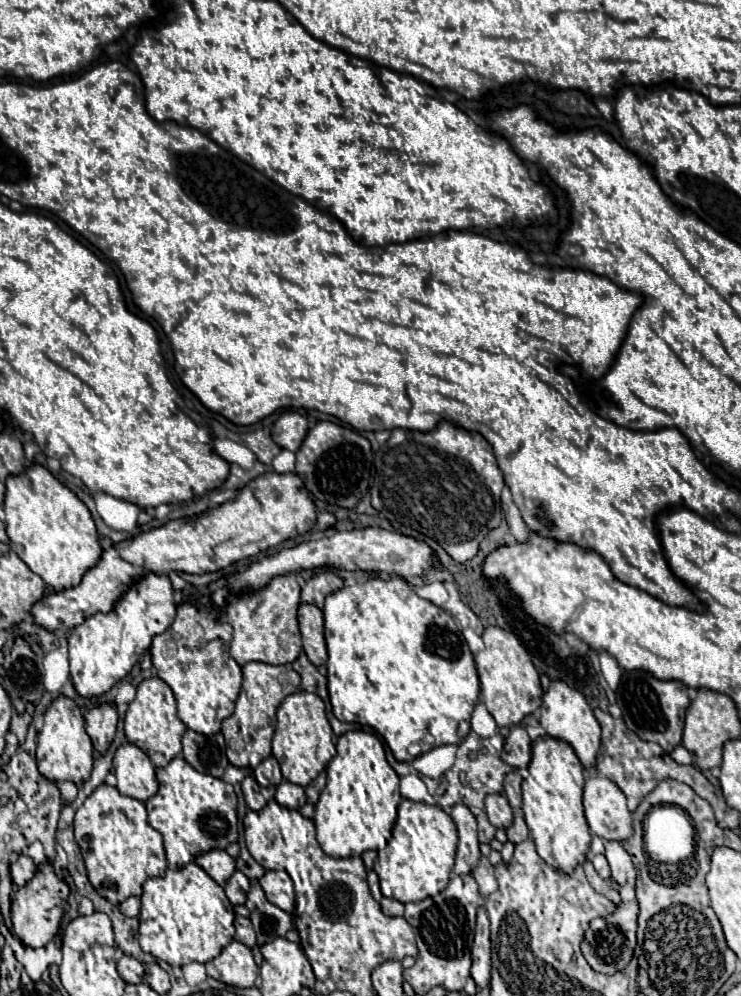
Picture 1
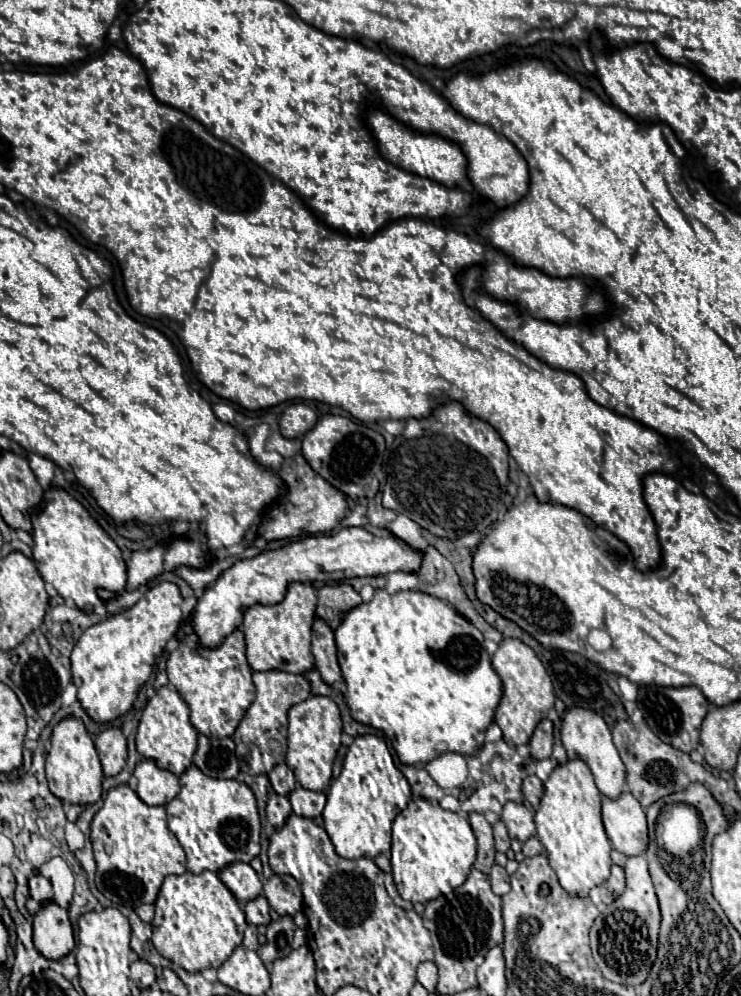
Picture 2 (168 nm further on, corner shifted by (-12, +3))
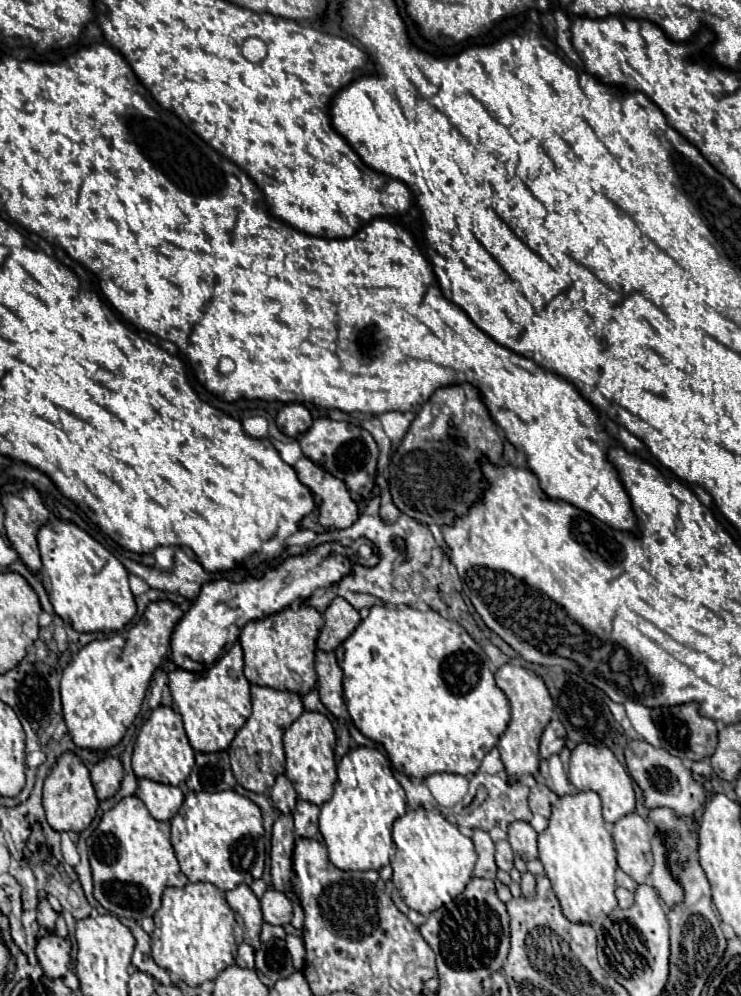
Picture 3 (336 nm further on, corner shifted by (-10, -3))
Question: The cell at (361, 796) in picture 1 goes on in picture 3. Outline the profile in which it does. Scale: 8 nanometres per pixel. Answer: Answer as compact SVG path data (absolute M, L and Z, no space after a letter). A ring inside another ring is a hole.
M351 749L337 765L333 797L323 803L319 815L329 861L341 871L377 871L387 865L393 853L391 827L397 817L405 815L405 809L405 791L395 781L387 759L377 749Z

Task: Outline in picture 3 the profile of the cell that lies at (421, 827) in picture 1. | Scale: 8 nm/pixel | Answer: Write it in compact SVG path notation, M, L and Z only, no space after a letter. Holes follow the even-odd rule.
M415 809L393 823L393 841L397 853L391 858L392 882L409 909L429 915L431 911L453 901L473 877L477 853L473 841L465 837L457 825L449 823L439 811Z

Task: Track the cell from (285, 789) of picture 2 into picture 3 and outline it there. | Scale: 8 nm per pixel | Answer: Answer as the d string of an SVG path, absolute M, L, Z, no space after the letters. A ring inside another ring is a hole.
M285 775L277 777L277 781L275 781L273 789L271 789L271 803L273 803L273 807L277 811L281 811L285 815L289 815L295 809L297 793L295 793L291 781Z

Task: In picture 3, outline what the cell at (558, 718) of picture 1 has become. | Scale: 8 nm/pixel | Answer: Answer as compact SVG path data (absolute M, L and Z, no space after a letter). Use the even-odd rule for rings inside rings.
M581 743L571 753L571 765L569 765L569 781L579 791L595 791L603 801L603 819L613 825L621 817L635 811L635 791L633 791L633 779L627 775L625 767L617 761L617 757L605 749L605 747L593 747L589 743Z

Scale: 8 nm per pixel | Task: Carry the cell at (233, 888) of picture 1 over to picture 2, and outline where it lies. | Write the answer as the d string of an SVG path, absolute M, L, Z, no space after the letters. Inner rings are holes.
M259 895L251 901L245 903L245 915L247 915L247 923L251 925L267 925L271 921L271 915L269 915L269 903L265 899L265 895Z

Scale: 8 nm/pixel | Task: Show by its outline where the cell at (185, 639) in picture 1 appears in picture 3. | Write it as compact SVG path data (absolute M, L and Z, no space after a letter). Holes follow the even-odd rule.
M239 643L231 647L211 669L201 673L189 673L175 669L169 673L169 689L173 695L173 709L181 715L185 733L195 751L215 753L225 751L235 733L245 725L251 715L249 681L243 675L243 649Z

